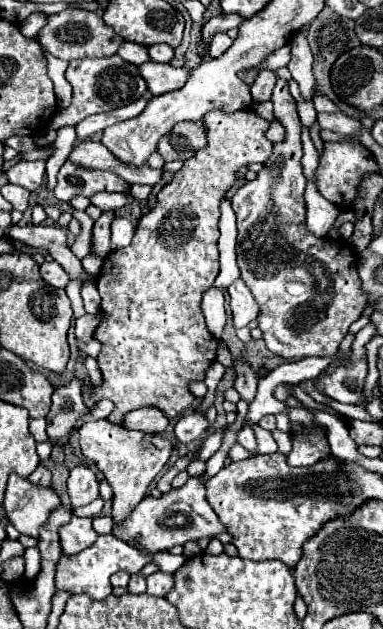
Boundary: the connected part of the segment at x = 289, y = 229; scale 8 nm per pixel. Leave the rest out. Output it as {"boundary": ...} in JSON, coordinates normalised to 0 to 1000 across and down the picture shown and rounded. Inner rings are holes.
{"boundary":[[[723,127],[708,153],[718,184],[744,200],[744,223],[718,229],[708,251],[692,258],[692,267],[671,283],[629,296],[608,315],[661,315],[661,324],[608,324],[619,343],[619,420],[629,429],[629,445],[655,458],[681,496],[676,521],[687,525],[687,541],[697,553],[749,572],[765,569],[864,569],[880,563],[890,541],[911,528],[911,518],[943,502],[958,477],[943,464],[943,442],[932,436],[932,404],[906,388],[875,388],[854,378],[822,378],[796,362],[796,280],[786,270],[786,194],[770,175],[770,159],[755,149],[744,127]]]}

